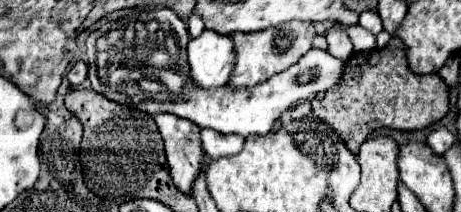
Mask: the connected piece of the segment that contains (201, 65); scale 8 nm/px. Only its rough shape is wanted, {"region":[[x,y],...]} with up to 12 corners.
{"region":[[203,31],[189,45],[197,87],[223,87],[235,65],[229,37]]}

